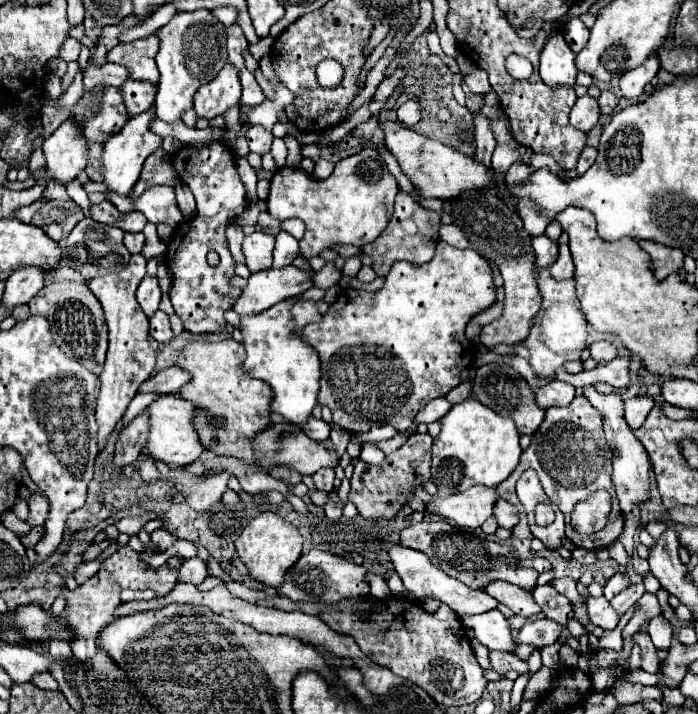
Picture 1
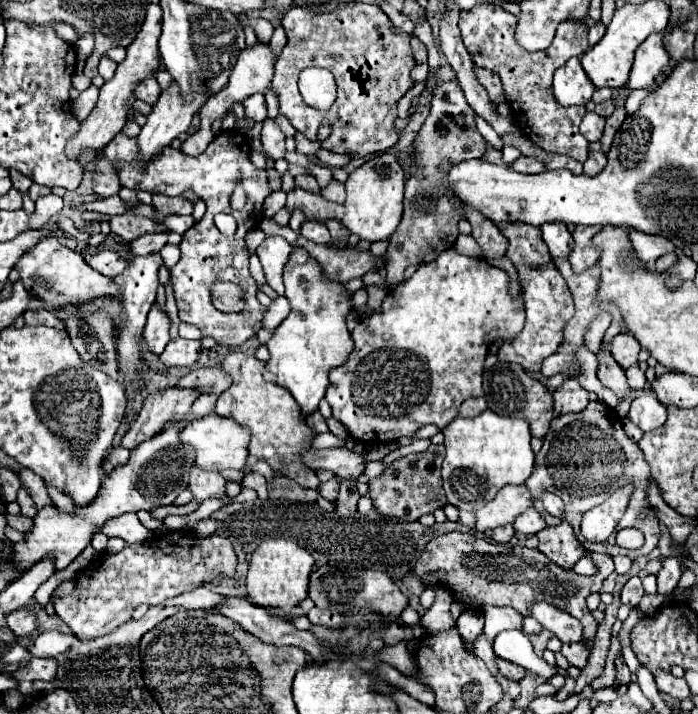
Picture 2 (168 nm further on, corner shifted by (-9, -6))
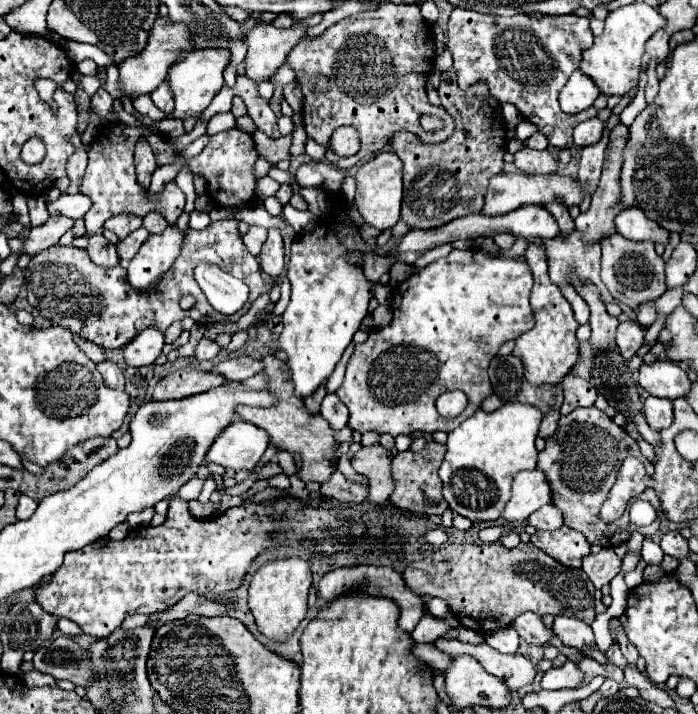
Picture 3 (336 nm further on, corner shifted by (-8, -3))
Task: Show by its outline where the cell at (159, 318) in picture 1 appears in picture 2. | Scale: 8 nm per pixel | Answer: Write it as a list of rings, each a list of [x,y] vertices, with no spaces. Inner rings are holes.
[[[178,337],[176,341],[170,341],[160,355],[160,361],[166,367],[180,367],[180,365],[194,365],[200,359],[202,353],[202,343],[200,341],[188,341]]]

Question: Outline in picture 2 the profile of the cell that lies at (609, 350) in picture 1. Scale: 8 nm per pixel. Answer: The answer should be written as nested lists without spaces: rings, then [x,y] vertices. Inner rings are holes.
[[[620,333],[612,339],[612,355],[620,363],[622,369],[628,369],[638,363],[640,343],[630,333]]]

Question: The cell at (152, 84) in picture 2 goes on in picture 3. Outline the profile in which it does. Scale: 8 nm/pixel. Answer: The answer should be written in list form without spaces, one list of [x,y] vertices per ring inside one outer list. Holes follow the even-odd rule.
[[[167,82],[159,84],[159,86],[151,92],[151,98],[153,98],[155,106],[157,106],[159,110],[163,110],[165,114],[169,114],[169,112],[173,110],[173,96],[171,96],[171,92],[169,92]]]

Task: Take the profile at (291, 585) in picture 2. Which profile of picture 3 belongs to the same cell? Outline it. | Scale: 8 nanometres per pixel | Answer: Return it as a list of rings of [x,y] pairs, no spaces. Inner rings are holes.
[[[279,558],[263,564],[249,584],[249,608],[255,616],[259,630],[275,640],[285,640],[305,618],[307,594],[311,588],[309,562],[303,558]]]

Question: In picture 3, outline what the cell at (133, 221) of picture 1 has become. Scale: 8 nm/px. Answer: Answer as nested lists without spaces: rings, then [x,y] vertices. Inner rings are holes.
[[[119,214],[119,216],[113,216],[105,222],[105,228],[113,230],[117,234],[119,240],[127,238],[133,230],[137,230],[139,226],[143,224],[143,218],[141,216],[135,216],[135,214]]]

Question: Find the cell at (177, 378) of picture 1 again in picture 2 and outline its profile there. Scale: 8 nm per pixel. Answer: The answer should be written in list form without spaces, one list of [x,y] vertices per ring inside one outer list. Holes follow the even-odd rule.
[[[202,367],[194,369],[178,381],[178,387],[192,387],[202,393],[222,393],[230,387],[230,375],[222,367]]]

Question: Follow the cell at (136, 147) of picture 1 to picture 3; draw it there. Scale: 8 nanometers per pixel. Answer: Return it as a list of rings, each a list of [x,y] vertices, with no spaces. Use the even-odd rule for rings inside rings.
[[[205,50],[205,52],[191,52],[189,56],[181,58],[179,62],[175,62],[169,70],[167,82],[169,88],[173,92],[173,100],[175,100],[175,108],[169,114],[169,118],[177,118],[177,120],[187,120],[193,116],[199,116],[209,102],[213,100],[213,96],[223,88],[223,70],[229,64],[229,52],[221,52],[221,50]]]

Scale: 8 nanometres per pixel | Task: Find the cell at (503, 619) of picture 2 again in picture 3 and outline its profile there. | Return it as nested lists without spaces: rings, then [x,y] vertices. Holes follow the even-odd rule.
[[[525,612],[525,614],[517,616],[511,622],[511,626],[519,632],[519,636],[523,640],[533,640],[535,644],[547,644],[549,638],[553,636],[553,632],[543,626],[541,618],[537,614],[531,614],[531,612]]]

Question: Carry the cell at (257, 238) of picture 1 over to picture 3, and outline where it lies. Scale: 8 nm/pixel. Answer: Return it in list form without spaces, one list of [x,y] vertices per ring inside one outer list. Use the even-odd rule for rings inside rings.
[[[275,228],[269,230],[269,238],[265,240],[259,254],[259,264],[261,264],[261,270],[273,278],[277,278],[283,272],[285,248],[283,248],[283,238],[279,230]]]

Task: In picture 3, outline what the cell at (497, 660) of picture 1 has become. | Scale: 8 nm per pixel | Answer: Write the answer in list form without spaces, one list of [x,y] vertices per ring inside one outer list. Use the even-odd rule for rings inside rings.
[[[439,638],[439,640],[435,640],[435,646],[441,652],[447,652],[451,656],[461,656],[461,654],[473,656],[489,674],[503,680],[513,692],[519,690],[521,686],[531,684],[537,676],[537,668],[531,664],[529,658],[525,658],[521,654],[501,654],[485,642],[467,644],[467,642],[459,642],[459,640]]]

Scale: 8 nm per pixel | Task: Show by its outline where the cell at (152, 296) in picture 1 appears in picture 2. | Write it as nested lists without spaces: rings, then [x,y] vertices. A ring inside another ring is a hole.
[[[156,305],[152,307],[152,311],[148,313],[148,321],[146,321],[146,327],[144,327],[144,341],[148,345],[148,349],[156,355],[160,355],[168,341],[170,341],[170,319],[166,313],[158,311]]]

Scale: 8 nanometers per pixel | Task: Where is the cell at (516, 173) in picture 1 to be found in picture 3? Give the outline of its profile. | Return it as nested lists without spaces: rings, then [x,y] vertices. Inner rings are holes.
[[[525,146],[519,152],[515,152],[513,156],[515,156],[513,164],[525,174],[549,174],[557,170],[557,162],[547,150],[539,152],[539,150]]]

